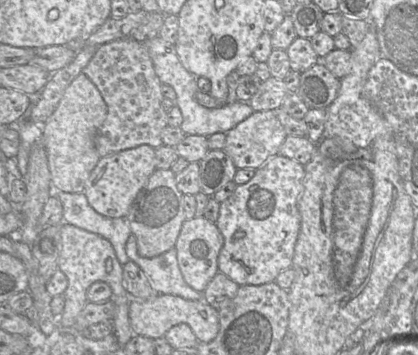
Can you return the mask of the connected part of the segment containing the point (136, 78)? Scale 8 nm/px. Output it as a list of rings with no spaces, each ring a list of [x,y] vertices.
[[[128,36],[99,46],[83,73],[96,85],[107,105],[107,116],[95,136],[100,157],[143,144],[154,149],[163,145],[161,132],[168,123],[161,106],[162,83],[143,42]]]

